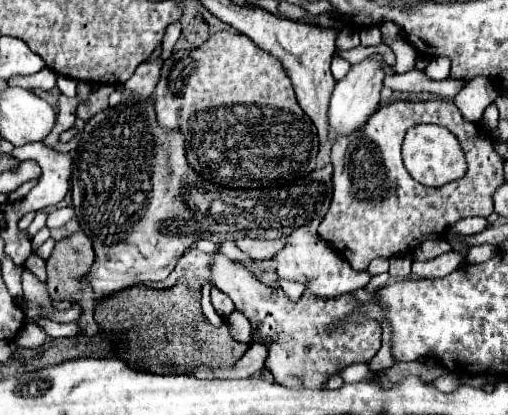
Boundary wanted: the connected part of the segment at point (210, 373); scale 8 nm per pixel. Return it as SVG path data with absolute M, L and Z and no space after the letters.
M251 343L249 349L245 351L245 355L233 367L211 369L211 367L201 365L201 367L195 367L195 369L187 371L187 375L195 375L197 379L243 379L243 377L253 377L255 373L259 373L263 369L265 355L267 355L265 345Z

